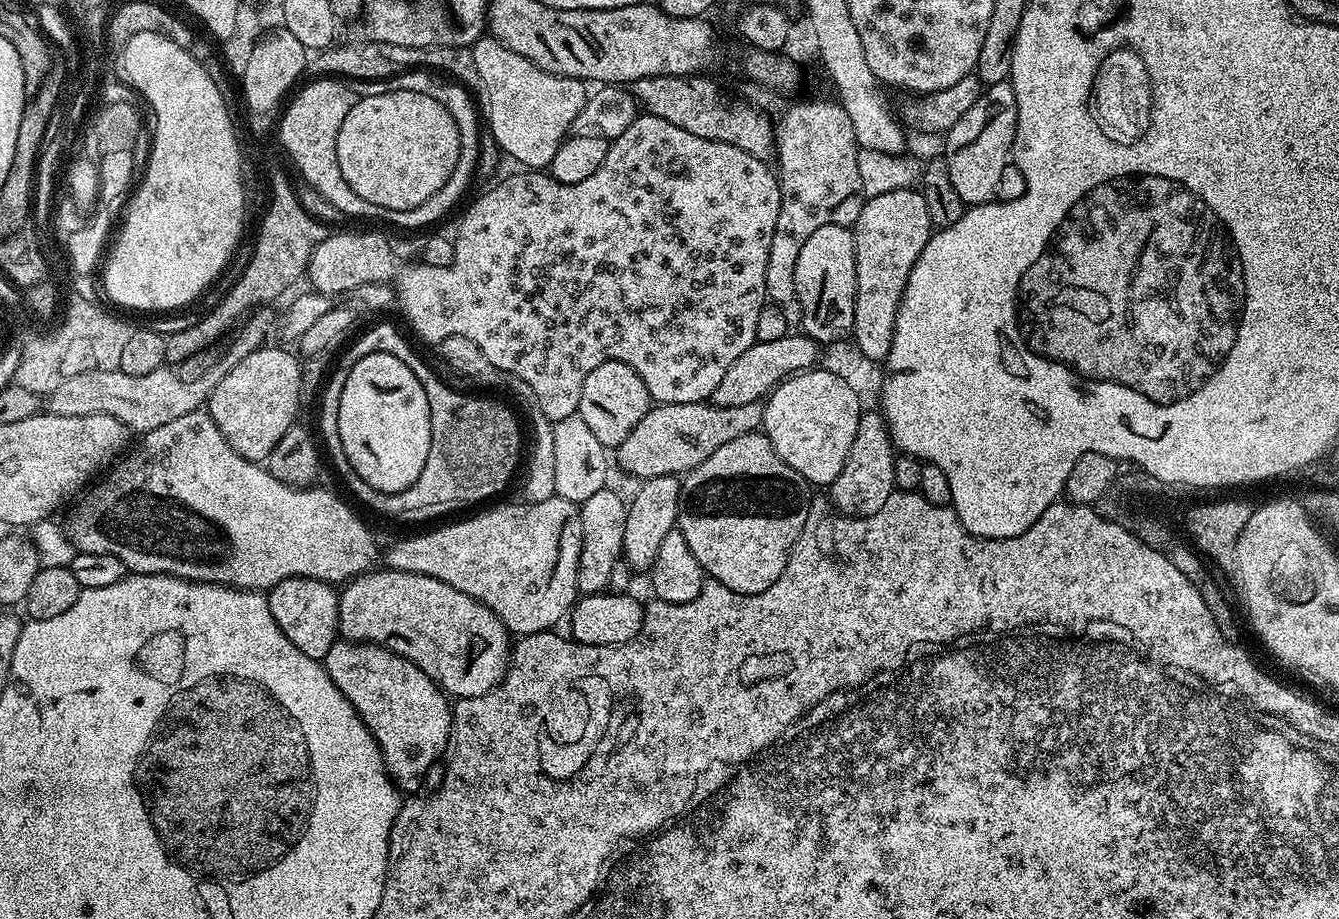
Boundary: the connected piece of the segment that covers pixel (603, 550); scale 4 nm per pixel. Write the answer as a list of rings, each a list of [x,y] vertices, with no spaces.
[[[604,487],[579,505],[582,518],[582,554],[578,558],[576,591],[580,594],[603,592],[609,587],[610,573],[615,563],[622,560],[624,535],[626,534],[626,514],[628,504],[611,487]]]

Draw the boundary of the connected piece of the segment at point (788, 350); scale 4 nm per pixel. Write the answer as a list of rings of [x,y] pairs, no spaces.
[[[803,334],[774,338],[774,342],[757,340],[746,350],[746,354],[734,358],[734,366],[726,370],[718,390],[712,395],[711,403],[718,406],[746,406],[746,402],[761,402],[783,380],[795,376],[797,372],[807,372],[817,367],[819,360],[816,359],[820,352],[821,345]]]

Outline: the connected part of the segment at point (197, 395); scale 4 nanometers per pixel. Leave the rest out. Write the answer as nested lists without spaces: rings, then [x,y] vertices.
[[[247,324],[240,326],[245,328],[237,327],[227,337],[228,344],[214,343],[178,365],[165,366],[151,374],[135,376],[101,366],[75,374],[47,393],[47,411],[53,416],[110,414],[110,418],[118,418],[118,422],[122,422],[133,433],[143,434],[150,430],[158,430],[158,426],[166,426],[166,422],[174,422],[174,418],[182,418],[182,414],[197,411],[207,401],[214,386],[218,386],[222,378],[226,378],[229,370],[238,362],[242,362],[246,354],[265,343],[263,330]]]

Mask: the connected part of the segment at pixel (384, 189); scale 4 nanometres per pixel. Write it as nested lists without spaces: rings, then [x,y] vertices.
[[[394,90],[359,97],[353,109],[343,119],[337,138],[338,165],[343,177],[346,178],[346,186],[350,186],[350,190],[354,190],[358,198],[366,198],[366,202],[374,202],[374,206],[386,206],[386,210],[414,210],[414,206],[427,204],[434,194],[438,194],[438,190],[442,190],[442,186],[446,186],[450,174],[454,174],[454,166],[458,166],[459,149],[458,126],[454,126],[454,118],[450,118],[450,110],[446,110],[442,102],[430,98],[430,94],[418,94],[414,90]]]

